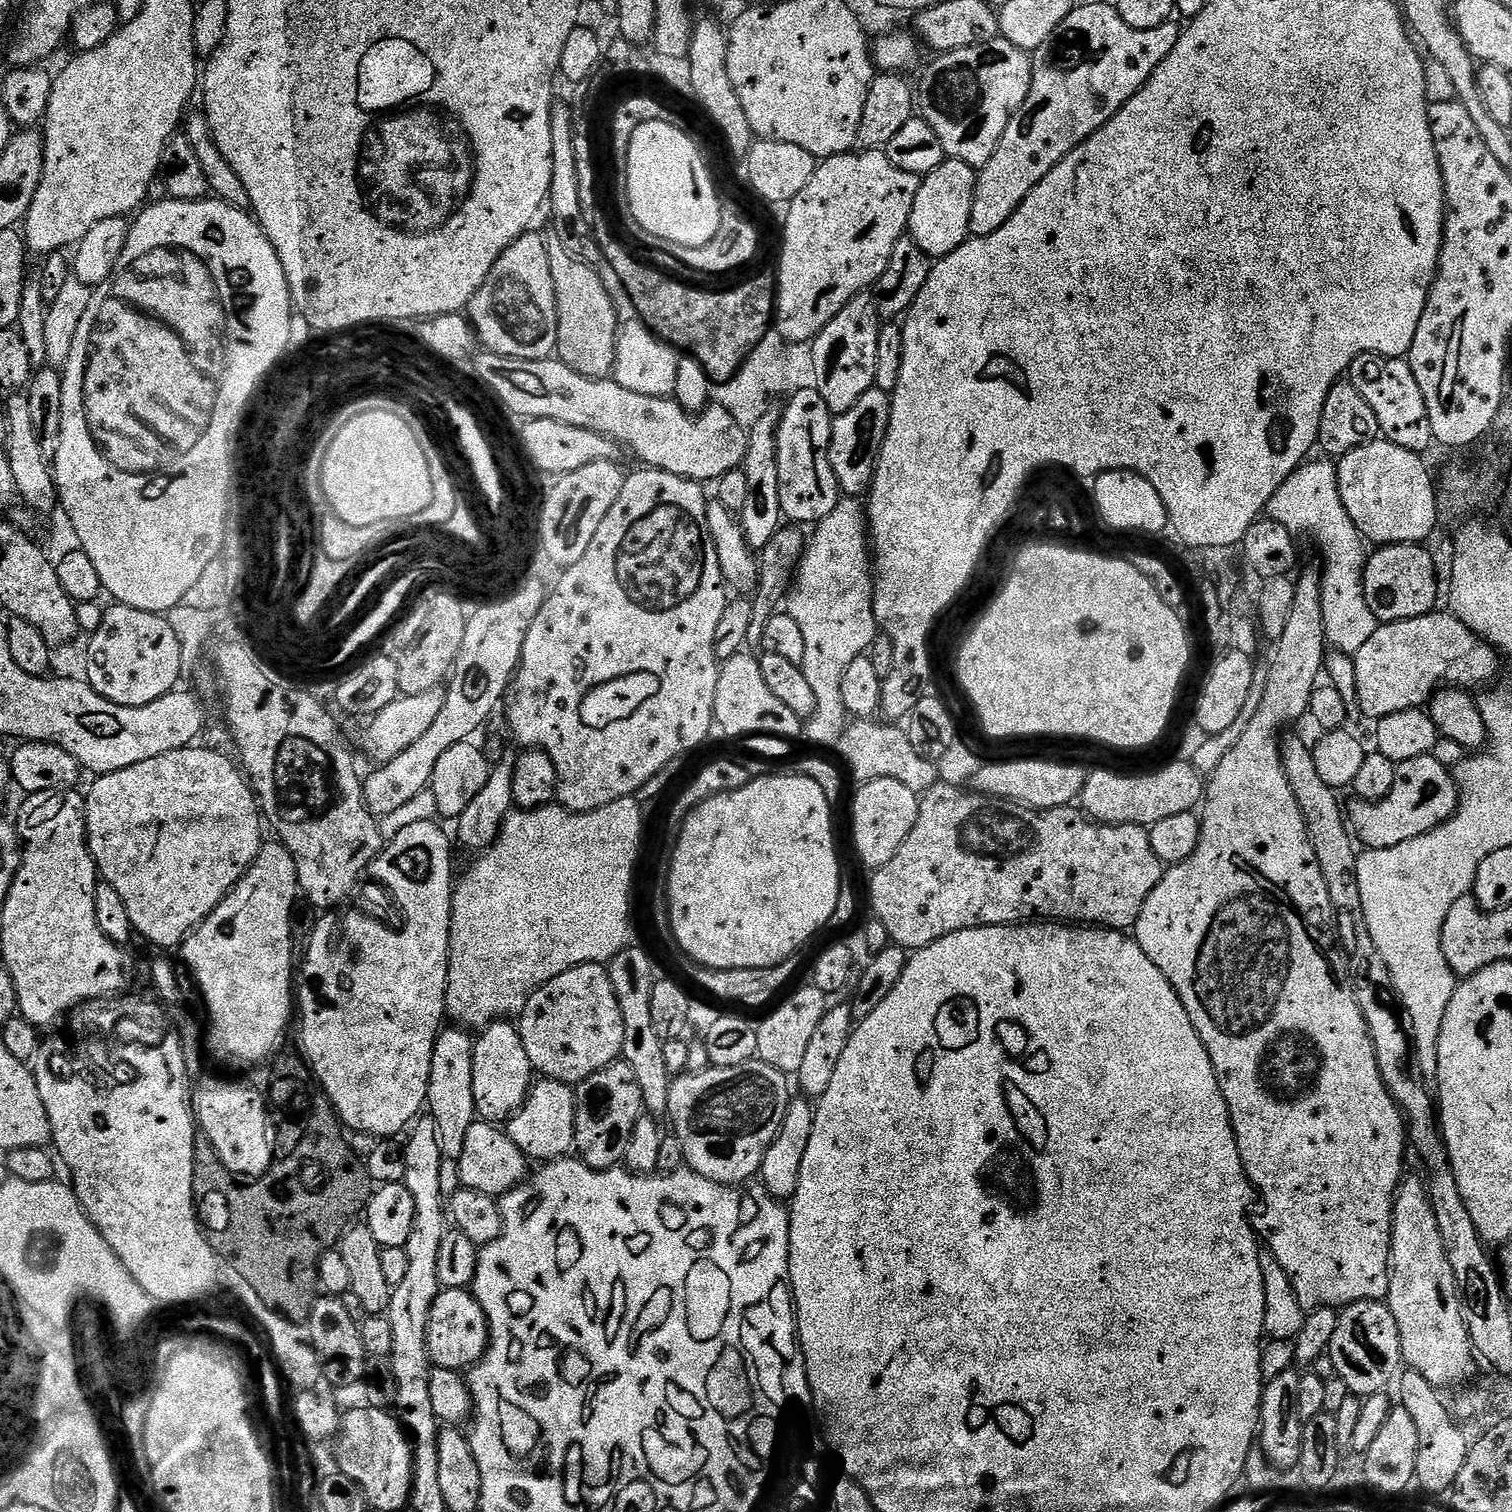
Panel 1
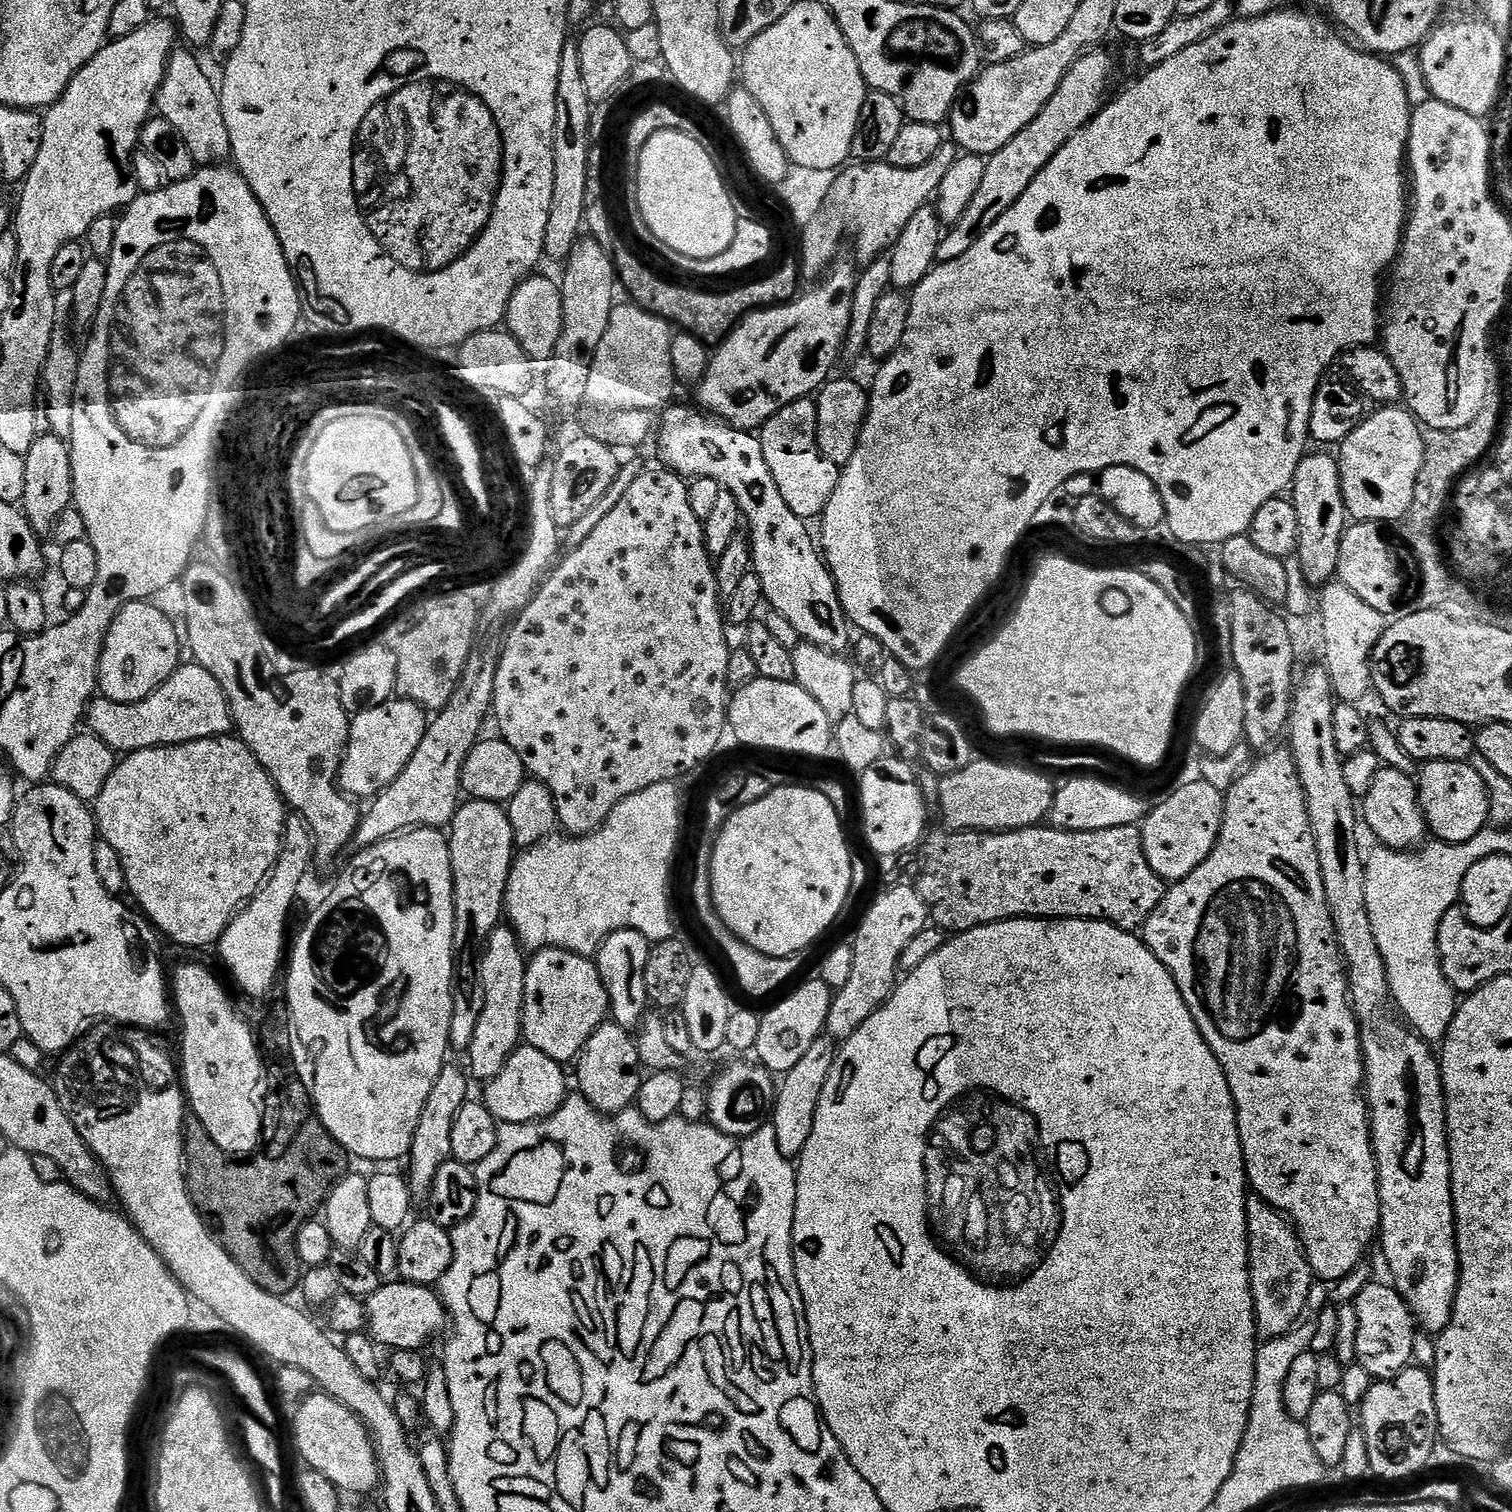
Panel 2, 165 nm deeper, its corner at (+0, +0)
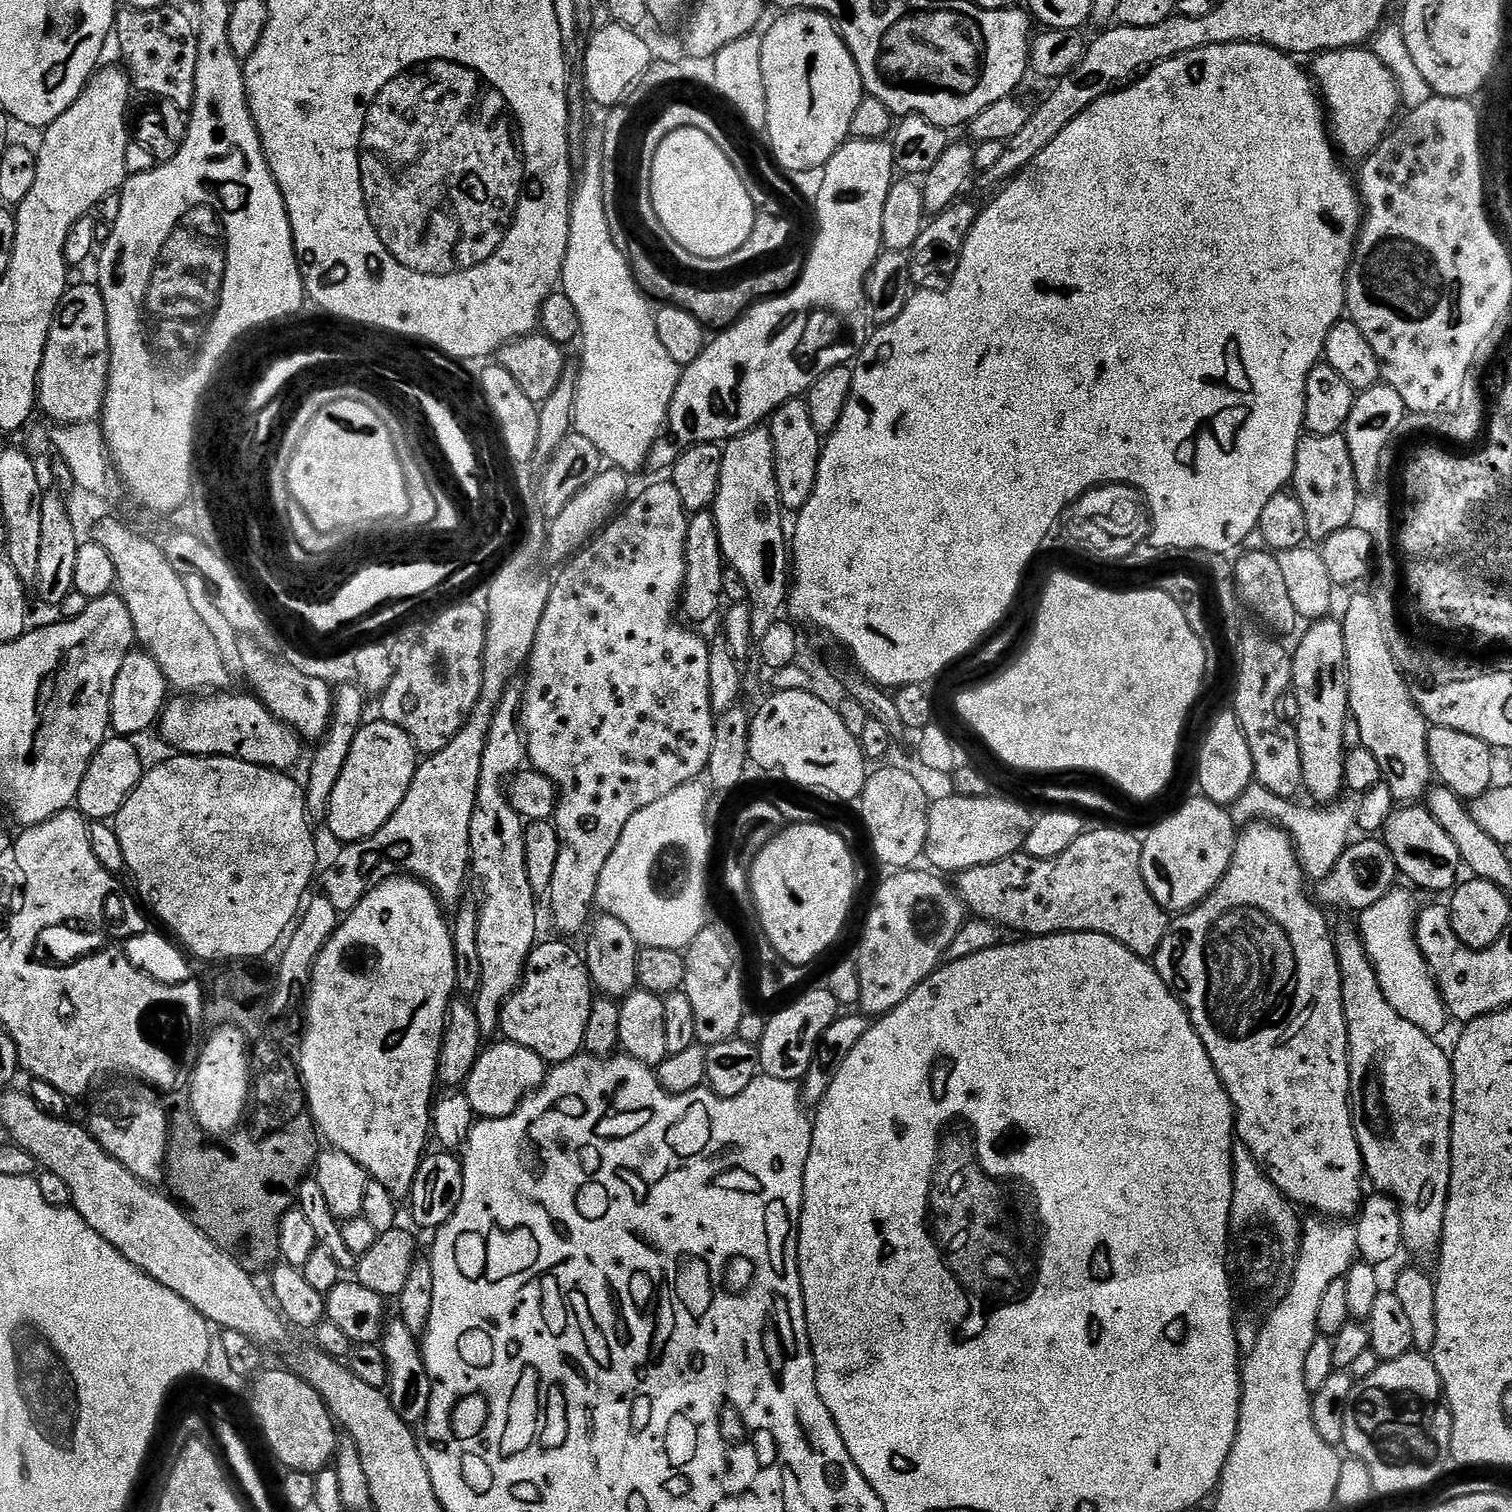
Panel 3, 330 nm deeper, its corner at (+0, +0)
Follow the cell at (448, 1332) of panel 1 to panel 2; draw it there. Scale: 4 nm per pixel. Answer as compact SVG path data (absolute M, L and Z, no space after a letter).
M384 1282L380 1289L367 1297L369 1336L377 1345L388 1350L421 1351L440 1331L446 1328L444 1302L431 1287L407 1282Z

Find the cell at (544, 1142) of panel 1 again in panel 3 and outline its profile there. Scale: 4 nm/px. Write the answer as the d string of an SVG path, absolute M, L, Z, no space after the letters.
M489 1043L481 1051L478 1062L474 1062L474 1070L470 1070L468 1083L462 1088L473 1113L485 1120L497 1120L515 1112L516 1107L543 1084L546 1075L546 1062L534 1054L534 1050L526 1050L526 1046L517 1044L499 1043Z

